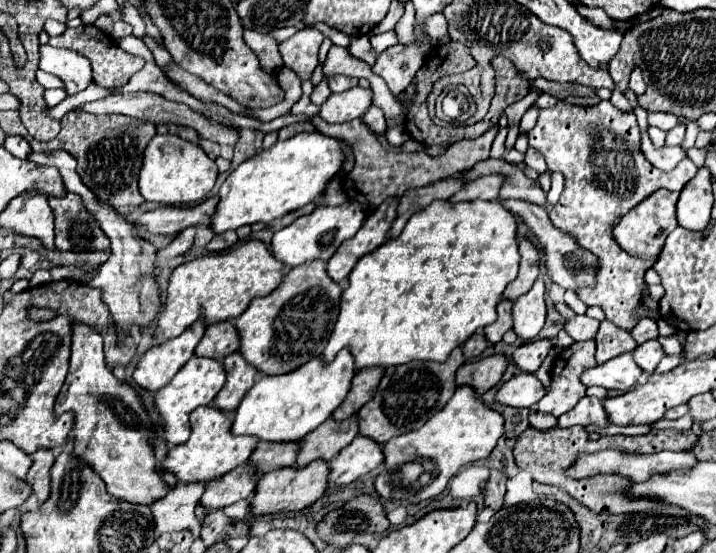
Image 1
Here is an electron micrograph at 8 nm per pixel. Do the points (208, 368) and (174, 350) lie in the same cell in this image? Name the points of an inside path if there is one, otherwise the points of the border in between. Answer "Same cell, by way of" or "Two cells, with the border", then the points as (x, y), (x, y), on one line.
Two cells, with the border (156, 392), (168, 385), (176, 376), (176, 373), (194, 356)

